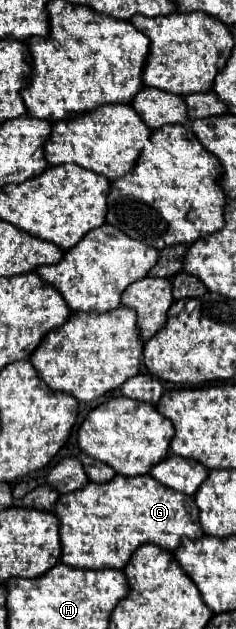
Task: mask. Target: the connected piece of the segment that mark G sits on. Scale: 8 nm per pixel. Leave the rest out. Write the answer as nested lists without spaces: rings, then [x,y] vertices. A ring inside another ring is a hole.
[[[116,474],[104,484],[88,482],[84,488],[60,496],[54,514],[60,520],[60,560],[74,568],[124,568],[142,544],[156,544],[174,552],[182,538],[196,540],[202,536],[194,498],[162,486],[148,474]]]

